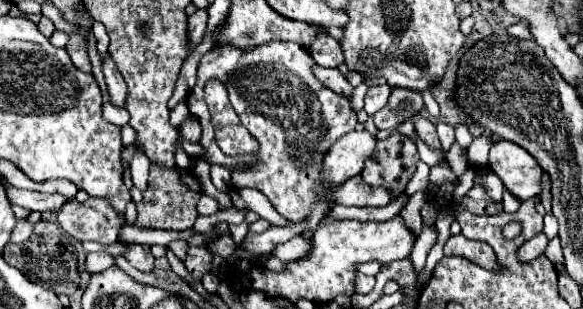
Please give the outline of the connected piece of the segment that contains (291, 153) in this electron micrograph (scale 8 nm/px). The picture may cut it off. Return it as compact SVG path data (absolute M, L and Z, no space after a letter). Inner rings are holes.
M273 41L249 49L217 45L201 57L197 83L187 97L189 111L203 127L199 145L205 153L201 159L209 165L227 167L235 189L255 187L261 191L287 221L301 221L309 215L311 205L321 191L321 161L325 153L331 143L357 125L357 115L351 111L349 99L323 87L313 75L313 65L315 61L311 55L301 45L289 41ZM211 79L225 83L235 113L257 139L259 151L255 157L227 157L219 149L203 91L205 83ZM241 161L255 163L255 167L249 171L235 171L233 165Z

